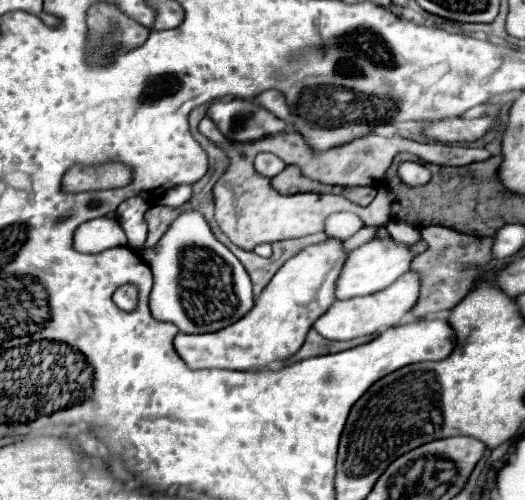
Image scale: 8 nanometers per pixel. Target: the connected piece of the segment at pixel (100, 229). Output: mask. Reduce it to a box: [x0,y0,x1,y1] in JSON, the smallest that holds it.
[74,216,126,254]

